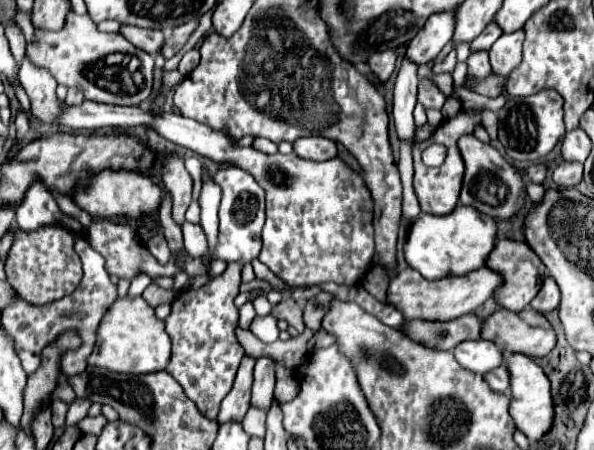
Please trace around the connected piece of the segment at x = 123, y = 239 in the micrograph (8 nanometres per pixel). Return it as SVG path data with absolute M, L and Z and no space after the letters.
M94 218L92 224L84 232L84 238L88 240L88 244L96 252L100 252L104 256L106 272L114 274L118 278L132 280L136 274L144 272L154 280L154 278L162 278L162 276L174 276L178 272L178 268L174 266L174 260L170 260L166 266L158 264L158 260L150 254L150 250L140 240L136 240L136 230L128 222L118 222L118 220L108 220L108 218Z

